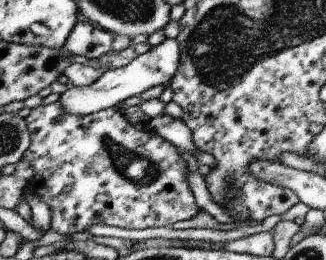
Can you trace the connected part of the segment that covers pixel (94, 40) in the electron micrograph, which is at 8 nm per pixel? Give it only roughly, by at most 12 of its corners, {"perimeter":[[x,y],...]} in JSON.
{"perimeter":[[80,18],[62,47],[85,59],[109,51],[114,34]]}

